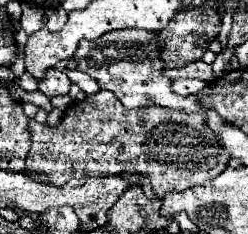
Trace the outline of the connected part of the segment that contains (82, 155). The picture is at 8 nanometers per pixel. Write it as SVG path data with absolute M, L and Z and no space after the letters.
M99 91L87 95L85 101L73 103L61 123L55 127L55 139L51 147L41 147L41 125L31 121L31 151L27 155L27 169L43 173L55 187L65 185L77 177L109 177L117 173L139 173L151 175L153 189L157 195L167 191L183 191L193 185L211 181L227 167L231 153L227 153L215 133L203 125L199 113L155 113L159 107L147 107L129 111L125 109L111 91Z

